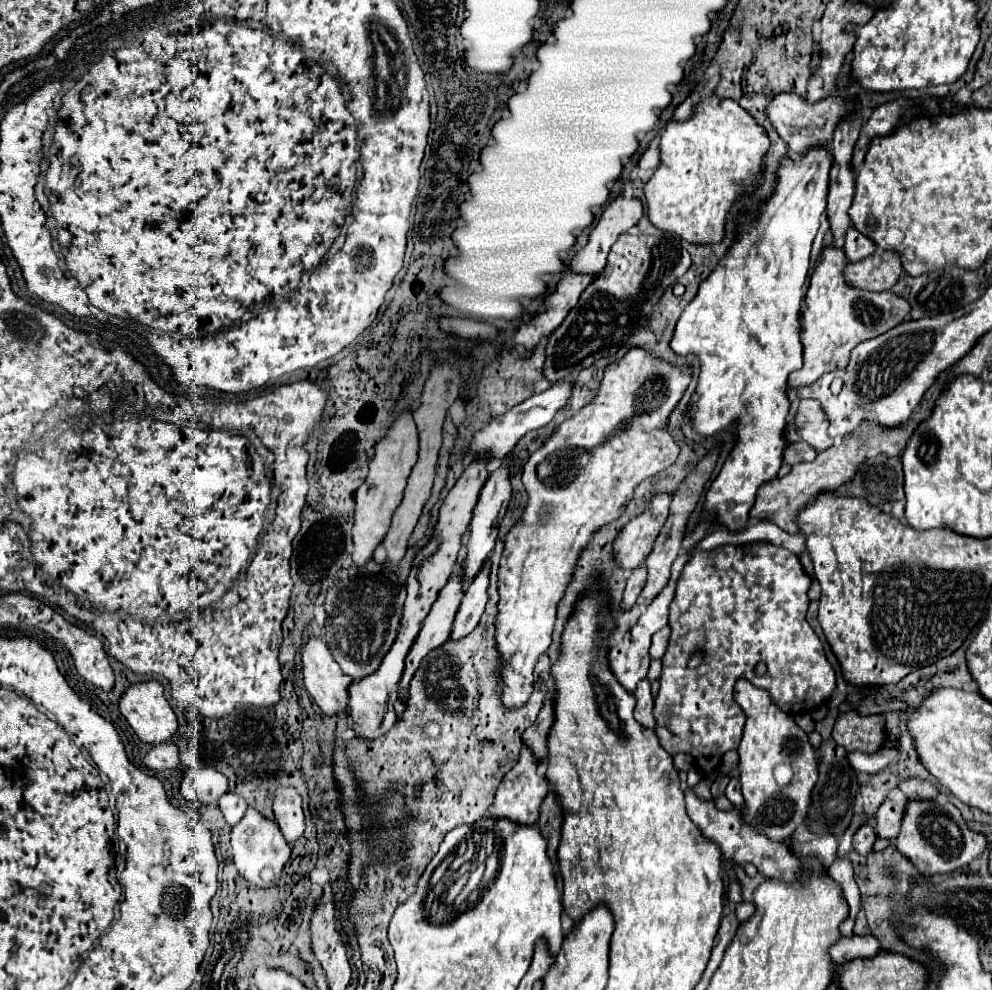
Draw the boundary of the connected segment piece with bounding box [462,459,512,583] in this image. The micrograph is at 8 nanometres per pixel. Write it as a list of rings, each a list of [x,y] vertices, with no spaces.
[[[504,459],[502,467],[496,469],[488,481],[484,483],[482,491],[480,491],[480,497],[478,497],[478,503],[474,507],[474,517],[472,517],[472,523],[470,523],[470,529],[468,529],[468,543],[466,543],[466,555],[464,555],[464,561],[462,561],[462,577],[464,577],[464,583],[470,583],[484,567],[490,551],[494,549],[494,543],[496,543],[496,537],[498,537],[498,523],[502,521],[502,517],[506,515],[506,509],[508,509],[508,501],[512,497],[512,487],[510,487],[510,481],[508,481],[508,467],[506,467],[508,459]]]

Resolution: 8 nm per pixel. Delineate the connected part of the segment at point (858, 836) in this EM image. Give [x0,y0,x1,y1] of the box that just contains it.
[852,825,876,855]

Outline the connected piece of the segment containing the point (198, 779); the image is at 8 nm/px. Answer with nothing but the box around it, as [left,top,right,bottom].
[180,767,228,803]

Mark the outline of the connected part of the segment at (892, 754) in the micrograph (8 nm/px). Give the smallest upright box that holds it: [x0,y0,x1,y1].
[848,747,898,773]

